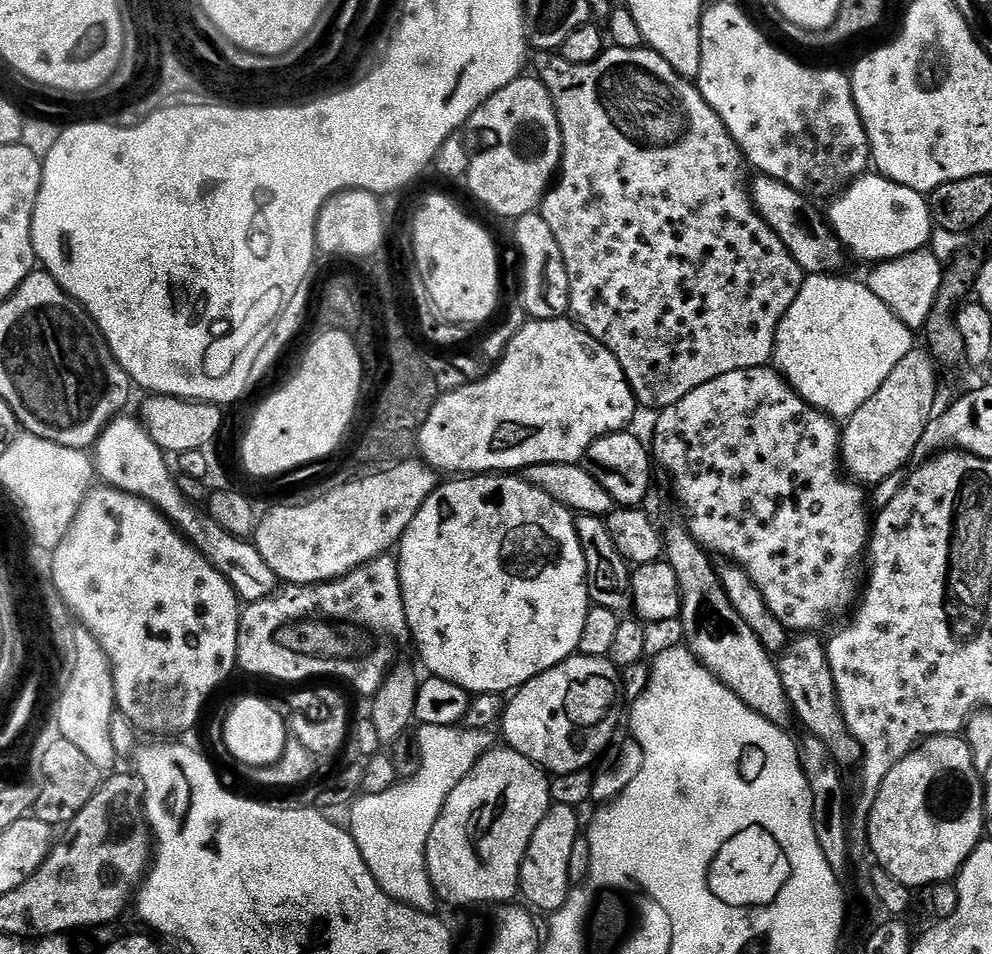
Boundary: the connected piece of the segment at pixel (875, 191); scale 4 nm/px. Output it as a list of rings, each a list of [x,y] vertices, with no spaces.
[[[865,174],[851,181],[836,198],[828,212],[826,208],[827,223],[832,235],[858,259],[871,262],[898,259],[911,251],[929,247],[928,239],[934,232],[934,225],[929,201],[921,193],[882,175]]]

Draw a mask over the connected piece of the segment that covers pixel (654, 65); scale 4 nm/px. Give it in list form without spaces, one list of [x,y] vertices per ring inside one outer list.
[[[647,46],[635,48],[634,50],[609,47],[594,62],[586,62],[585,64],[571,64],[570,62],[566,62],[564,56],[552,50],[540,50],[535,55],[536,69],[534,69],[534,72],[539,80],[544,83],[546,90],[550,94],[550,98],[554,102],[554,110],[558,114],[558,122],[562,130],[562,142],[564,143],[564,155],[560,158],[558,179],[545,192],[538,211],[540,215],[546,218],[546,226],[550,226],[550,230],[553,232],[554,238],[562,250],[562,258],[564,259],[566,274],[568,275],[568,303],[570,305],[571,315],[575,317],[584,331],[590,333],[602,346],[606,346],[606,350],[610,350],[610,354],[614,354],[614,358],[618,358],[618,366],[622,366],[622,370],[626,374],[628,384],[636,396],[637,405],[644,407],[645,404],[646,407],[653,408],[653,410],[669,408],[670,406],[674,406],[674,402],[678,402],[678,398],[686,398],[686,394],[690,394],[690,390],[694,390],[698,386],[702,386],[722,374],[730,374],[734,370],[765,367],[772,360],[772,350],[776,344],[776,328],[780,324],[780,319],[786,314],[788,307],[794,302],[798,290],[804,285],[806,273],[804,269],[798,266],[798,262],[794,262],[790,250],[786,250],[786,246],[782,246],[778,234],[774,234],[774,230],[770,230],[768,223],[752,207],[752,200],[745,185],[744,188],[740,185],[740,164],[742,165],[740,148],[732,141],[732,135],[726,130],[722,118],[718,118],[718,114],[706,102],[706,98],[702,98],[699,87],[693,81],[685,80],[683,76],[678,75],[674,70],[674,66],[670,66],[670,62],[666,62],[666,58],[662,58],[657,52],[653,52]]]

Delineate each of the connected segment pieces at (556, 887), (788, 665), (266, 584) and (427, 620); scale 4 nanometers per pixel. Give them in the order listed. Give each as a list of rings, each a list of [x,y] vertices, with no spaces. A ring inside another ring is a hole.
[[[553,804],[549,808],[546,818],[542,818],[542,822],[538,822],[538,830],[534,830],[534,838],[530,838],[526,858],[520,867],[522,896],[529,900],[527,903],[533,909],[541,908],[545,914],[551,914],[560,909],[570,895],[568,883],[570,853],[574,851],[574,842],[581,839],[582,836],[582,824],[580,828],[580,820],[576,815],[578,815],[577,809]]]
[[[810,632],[795,635],[784,647],[777,661],[779,676],[782,678],[783,689],[787,692],[789,707],[792,708],[797,721],[800,720],[811,735],[826,742],[827,748],[839,760],[862,758],[861,746],[845,724],[841,713],[833,672],[830,670],[827,647]]]
[[[121,414],[108,421],[94,445],[94,472],[109,488],[129,492],[140,500],[150,502],[180,529],[188,543],[208,559],[229,582],[241,601],[265,600],[277,591],[274,570],[266,566],[266,558],[258,554],[255,543],[239,540],[234,534],[222,530],[218,522],[182,494],[179,479],[168,469],[169,457],[150,438],[139,419],[131,420]]]
[[[468,474],[463,478],[452,478],[449,484],[441,483],[422,502],[418,514],[398,541],[398,563],[400,566],[400,585],[402,602],[408,619],[410,640],[416,643],[420,651],[420,660],[429,668],[433,677],[445,679],[455,686],[460,686],[469,694],[477,692],[498,692],[511,694],[530,678],[558,666],[563,660],[577,655],[582,626],[586,626],[586,614],[590,607],[588,598],[588,577],[590,570],[582,550],[582,542],[576,529],[577,517],[572,509],[562,502],[550,498],[543,489],[536,488],[530,481],[516,474]]]

